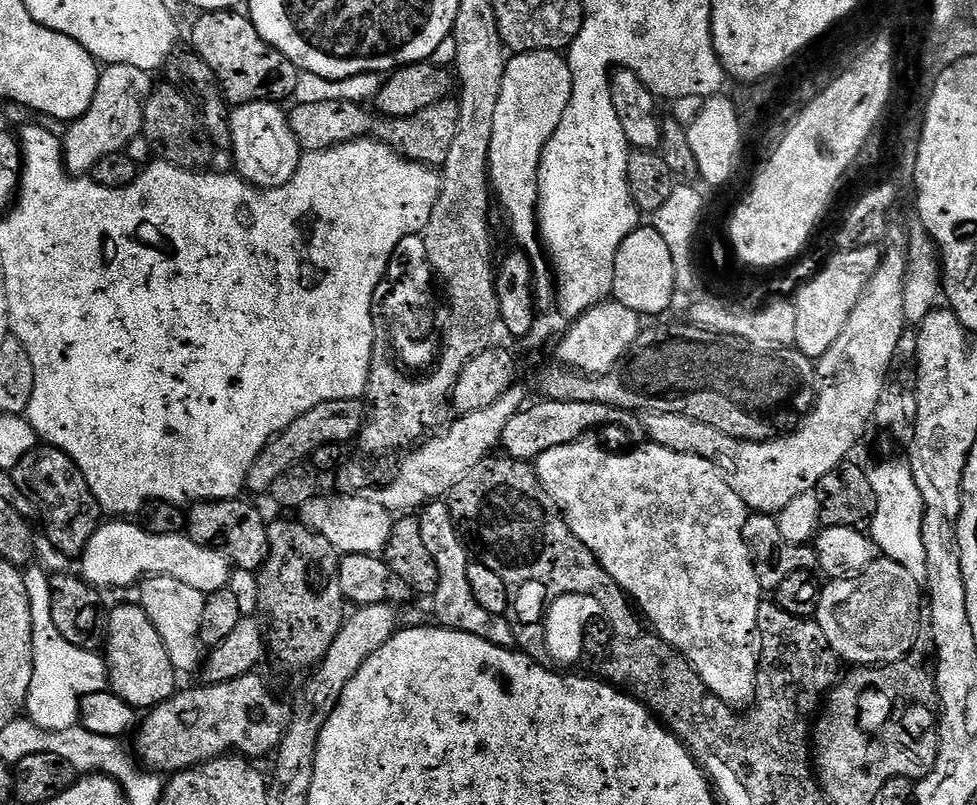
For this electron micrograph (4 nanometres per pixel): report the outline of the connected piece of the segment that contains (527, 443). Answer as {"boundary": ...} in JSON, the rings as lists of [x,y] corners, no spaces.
{"boundary":[[[541,399],[539,403],[529,403],[516,412],[510,422],[506,422],[506,430],[502,430],[499,443],[503,455],[512,460],[534,462],[539,456],[546,454],[546,450],[554,450],[554,446],[566,446],[570,442],[587,437],[603,424],[617,424],[632,436],[645,435],[643,419],[637,413],[621,408],[611,408],[598,402],[558,402]]]}

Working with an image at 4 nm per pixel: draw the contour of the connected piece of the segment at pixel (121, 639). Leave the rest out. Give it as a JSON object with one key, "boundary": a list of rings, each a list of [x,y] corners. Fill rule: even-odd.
{"boundary":[[[132,602],[111,609],[108,635],[102,652],[108,665],[111,692],[131,708],[151,710],[176,695],[176,667],[170,662],[170,654],[166,654],[166,646],[162,646],[162,638],[158,638],[158,630],[154,630],[154,622],[150,622],[139,603]]]}

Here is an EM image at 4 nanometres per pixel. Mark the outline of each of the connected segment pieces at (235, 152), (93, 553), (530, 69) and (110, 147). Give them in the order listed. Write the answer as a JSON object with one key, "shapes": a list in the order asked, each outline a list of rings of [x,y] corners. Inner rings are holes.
{"shapes":[[[[276,102],[237,104],[228,118],[232,131],[230,155],[236,159],[235,171],[258,190],[282,187],[298,170],[302,149],[298,138],[294,138],[289,113],[280,108],[283,107]]],[[[124,518],[101,523],[90,538],[84,555],[79,557],[78,564],[79,575],[97,590],[128,588],[131,584],[136,586],[150,576],[178,578],[178,582],[186,582],[186,586],[194,586],[194,590],[205,594],[217,592],[229,587],[230,584],[228,581],[230,562],[221,552],[206,546],[198,546],[186,534],[178,536],[150,534],[142,530],[139,523],[129,522]]],[[[517,52],[509,59],[502,78],[502,94],[494,113],[494,138],[490,138],[488,175],[490,188],[500,199],[508,215],[508,228],[519,247],[532,260],[536,303],[541,309],[553,307],[554,276],[542,251],[538,205],[540,191],[536,179],[540,173],[540,155],[546,142],[558,130],[562,114],[572,97],[572,75],[567,59],[558,52]]],[[[109,64],[100,73],[94,102],[82,118],[67,125],[68,133],[63,133],[64,166],[73,176],[80,178],[91,173],[92,167],[106,154],[123,152],[131,145],[135,136],[144,131],[144,107],[154,87],[153,73],[138,70],[129,64]]]]}

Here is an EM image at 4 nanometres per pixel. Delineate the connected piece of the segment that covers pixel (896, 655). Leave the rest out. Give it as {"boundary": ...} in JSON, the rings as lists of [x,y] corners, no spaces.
{"boundary":[[[877,558],[859,576],[825,583],[814,619],[841,661],[849,660],[852,666],[883,666],[905,659],[915,646],[920,608],[922,612],[921,584],[898,562]]]}

